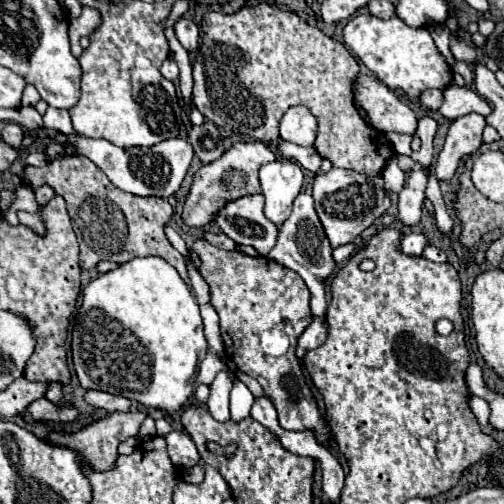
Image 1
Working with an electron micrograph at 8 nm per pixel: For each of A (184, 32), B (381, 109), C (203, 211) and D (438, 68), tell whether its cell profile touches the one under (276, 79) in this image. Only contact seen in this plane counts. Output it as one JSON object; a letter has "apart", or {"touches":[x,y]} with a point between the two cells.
{"A":{"touches":[198,39]},"B":{"touches":[353,92]},"C":{"touches":[256,140]},"D":{"touches":[347,48]}}

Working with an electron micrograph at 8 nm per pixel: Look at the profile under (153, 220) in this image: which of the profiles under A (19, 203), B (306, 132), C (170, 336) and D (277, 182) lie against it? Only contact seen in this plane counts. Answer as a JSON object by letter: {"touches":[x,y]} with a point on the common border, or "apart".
{"A":{"touches":[28,185]},"B":"apart","C":{"touches":[159,257]},"D":"apart"}

